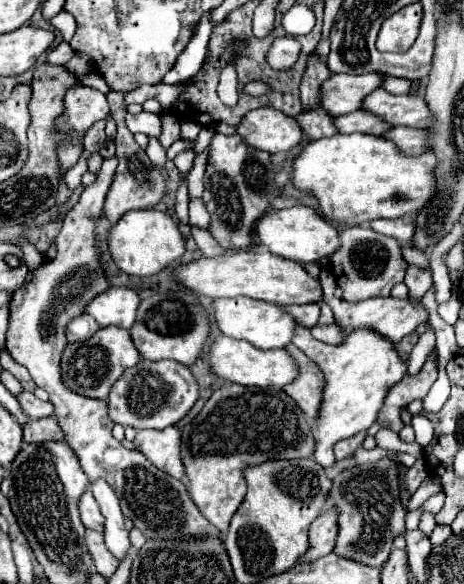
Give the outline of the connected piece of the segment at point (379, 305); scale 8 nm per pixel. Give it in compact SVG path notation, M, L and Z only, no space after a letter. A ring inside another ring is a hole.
M323 270L320 273L320 283L323 288L323 301L331 307L335 315L335 323L341 327L343 335L349 335L357 329L371 329L385 337L391 343L399 343L407 333L413 333L417 325L427 323L427 311L421 305L413 305L409 299L395 299L395 297L383 297L383 299L369 299L363 303L347 303L343 299L337 299L334 290L337 287L335 276Z

